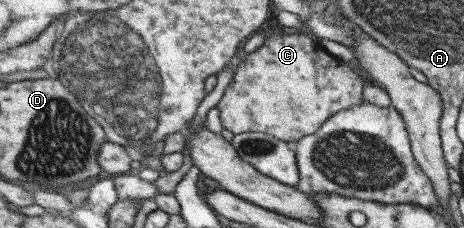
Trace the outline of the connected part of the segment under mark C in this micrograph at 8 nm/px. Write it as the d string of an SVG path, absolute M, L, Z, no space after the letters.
M278 26L275 30L262 30L266 35L264 42L262 42L262 46L249 55L246 55L244 61L238 64L233 72L233 78L230 82L229 88L225 89L224 95L217 104L223 125L234 135L242 133L262 133L272 135L277 139L282 139L282 142L297 141L302 137L317 132L317 130L321 128L321 124L326 121L326 119L330 119L332 115L338 113L338 111L346 110L350 107L356 107L358 104L365 102L364 99L362 99L362 88L364 88L365 84L349 67L348 63L329 55L324 50L320 50L320 48L318 48L318 44L314 44L314 42L310 40L309 36L302 36L302 34L277 34L277 30L280 28L281 26Z

